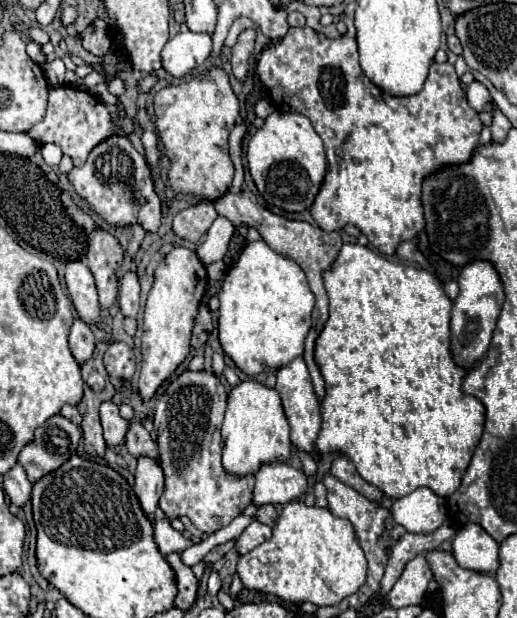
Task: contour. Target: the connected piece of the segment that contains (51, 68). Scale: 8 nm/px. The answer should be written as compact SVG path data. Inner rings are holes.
M52 60L52 62L46 62L42 66L42 70L46 72L46 78L50 82L50 86L60 86L64 82L64 64L60 60Z

